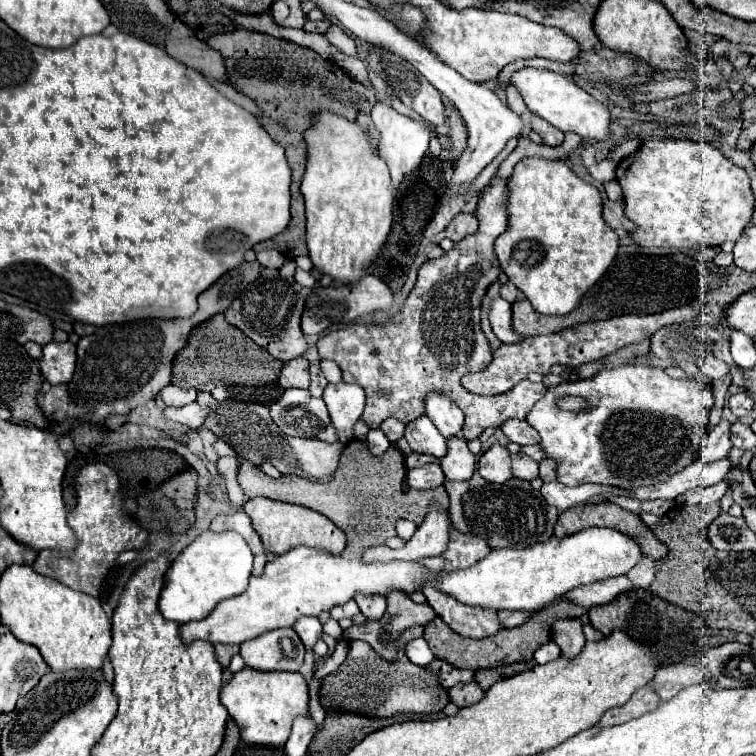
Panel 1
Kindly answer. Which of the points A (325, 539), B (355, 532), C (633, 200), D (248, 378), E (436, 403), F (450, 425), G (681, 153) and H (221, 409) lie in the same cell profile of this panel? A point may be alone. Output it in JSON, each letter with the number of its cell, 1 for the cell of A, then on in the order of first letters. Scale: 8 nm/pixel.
{"A":1,"B":2,"C":3,"D":4,"E":5,"F":5,"G":3,"H":6}

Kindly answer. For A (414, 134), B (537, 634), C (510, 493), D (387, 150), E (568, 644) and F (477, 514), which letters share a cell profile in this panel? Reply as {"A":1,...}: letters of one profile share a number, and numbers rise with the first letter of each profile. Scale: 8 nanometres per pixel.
{"A":1,"B":2,"C":3,"D":1,"E":4,"F":3}

